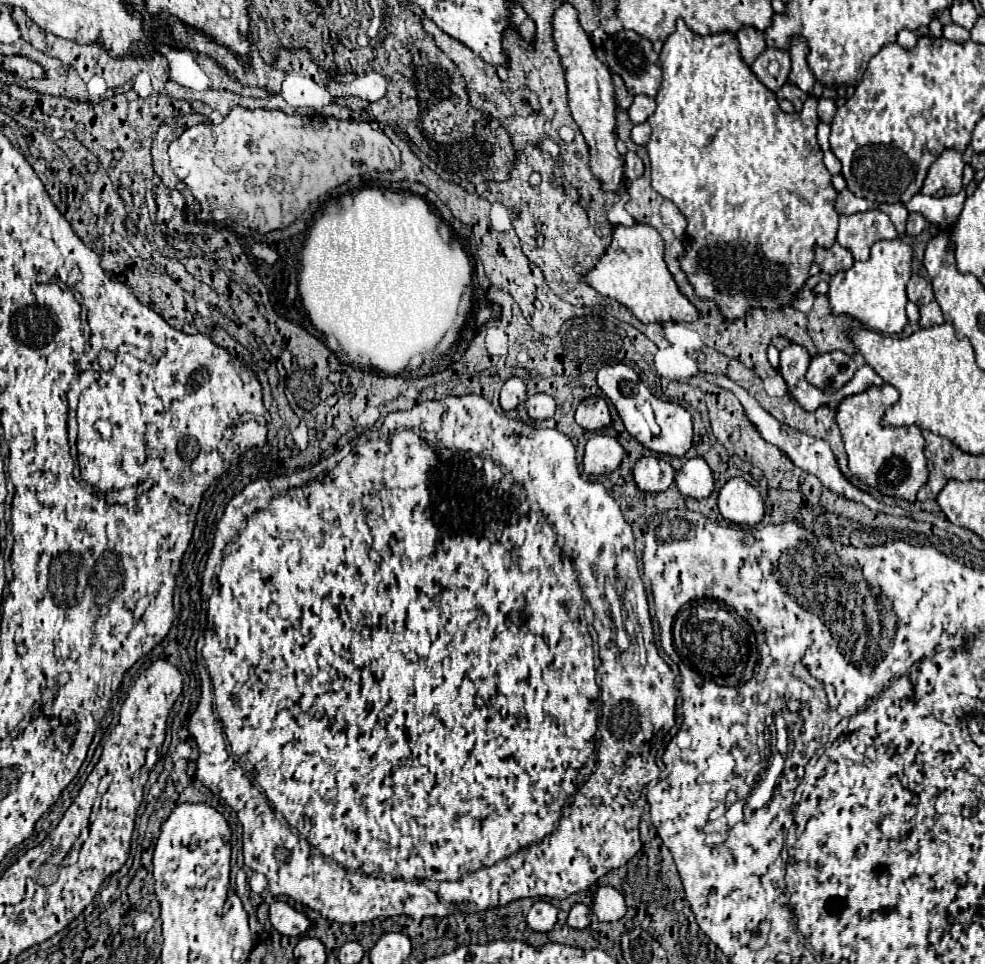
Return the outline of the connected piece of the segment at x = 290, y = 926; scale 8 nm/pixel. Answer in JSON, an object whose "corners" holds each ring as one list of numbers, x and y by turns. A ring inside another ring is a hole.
{"corners":[[276,901,270,905,270,923,278,933,290,937,300,937,310,925,308,917,290,907,286,901]]}

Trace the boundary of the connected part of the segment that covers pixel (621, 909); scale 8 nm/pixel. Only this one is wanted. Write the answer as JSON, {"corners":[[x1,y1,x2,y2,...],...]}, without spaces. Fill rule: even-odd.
{"corners":[[608,885,608,887,598,889,592,909,598,921,618,921,626,913,626,903,624,903,622,893]]}

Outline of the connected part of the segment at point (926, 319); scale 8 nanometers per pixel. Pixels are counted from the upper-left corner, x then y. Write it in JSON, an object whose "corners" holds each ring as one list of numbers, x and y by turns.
{"corners":[[936,301,920,307,920,327,932,327,932,325,942,325,942,323,944,323,942,311]]}

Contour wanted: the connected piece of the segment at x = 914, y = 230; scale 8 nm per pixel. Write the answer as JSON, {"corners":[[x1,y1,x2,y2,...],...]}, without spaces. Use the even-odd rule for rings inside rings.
{"corners":[[910,213,908,215,908,227,906,227,908,235,920,235,926,227,928,227,928,221,920,213]]}

